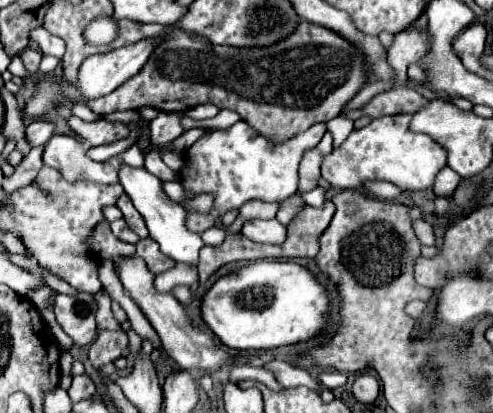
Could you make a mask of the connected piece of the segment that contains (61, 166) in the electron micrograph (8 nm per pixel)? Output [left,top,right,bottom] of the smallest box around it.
[44,135,172,185]

